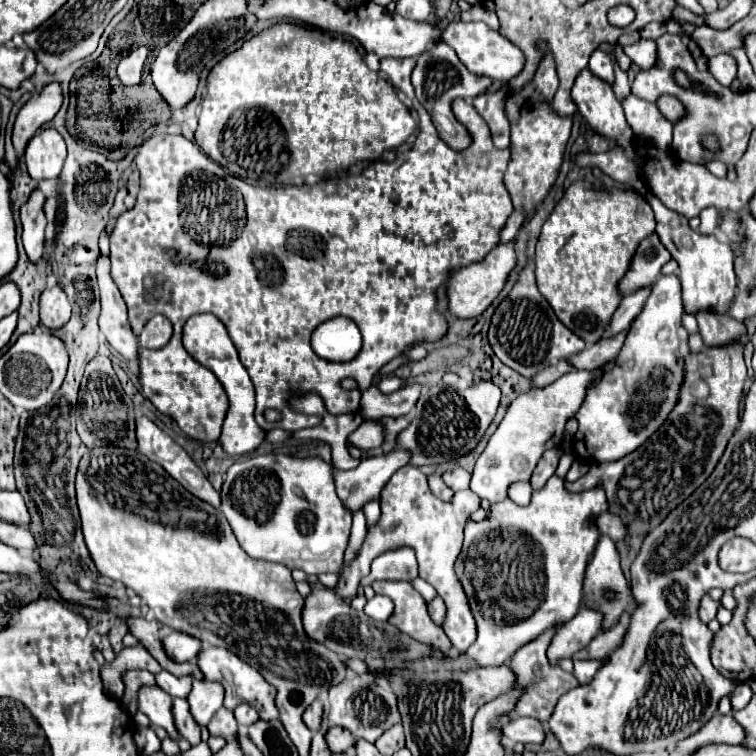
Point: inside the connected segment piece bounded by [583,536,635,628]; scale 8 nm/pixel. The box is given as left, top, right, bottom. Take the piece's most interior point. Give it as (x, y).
(606, 589)

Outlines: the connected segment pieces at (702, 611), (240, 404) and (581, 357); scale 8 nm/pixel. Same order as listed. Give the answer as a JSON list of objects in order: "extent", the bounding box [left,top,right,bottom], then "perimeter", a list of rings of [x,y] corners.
[{"extent":[699,596,721,624],"perimeter":[[[703,596],[701,602],[699,602],[699,618],[701,618],[701,622],[705,622],[705,624],[711,622],[715,618],[715,612],[717,612],[719,606],[721,606],[719,602],[711,600],[709,596]]]},{"extent":[183,314,265,456],"perimeter":[[[195,314],[187,320],[187,324],[183,328],[183,346],[199,364],[209,368],[217,376],[217,380],[223,384],[223,388],[227,392],[229,410],[227,410],[227,418],[225,418],[225,424],[223,424],[223,430],[219,436],[221,448],[229,456],[251,454],[263,442],[265,432],[253,420],[253,410],[255,410],[253,384],[251,384],[247,370],[243,368],[243,364],[237,358],[237,350],[235,350],[231,338],[227,336],[225,326],[211,314]]]},{"extent":[567,332,623,370],"perimeter":[[[621,332],[619,336],[615,338],[609,338],[609,340],[599,340],[595,346],[591,348],[585,348],[583,352],[571,356],[567,362],[575,368],[575,370],[599,370],[611,362],[615,362],[621,346],[623,346],[623,334]]]}]

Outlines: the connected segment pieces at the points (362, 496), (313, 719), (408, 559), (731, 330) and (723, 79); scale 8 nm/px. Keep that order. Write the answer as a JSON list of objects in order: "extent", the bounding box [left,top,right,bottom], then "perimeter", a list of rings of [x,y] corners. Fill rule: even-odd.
[{"extent":[333,448,409,512],"perimeter":[[[395,448],[389,454],[379,458],[363,458],[355,470],[337,470],[333,468],[335,490],[341,502],[355,512],[355,508],[363,508],[365,502],[379,498],[383,484],[397,472],[401,466],[409,464],[409,454],[403,448]]]},{"extent":[303,698,325,732],"perimeter":[[[317,698],[303,714],[303,722],[315,732],[321,728],[321,722],[323,722],[323,712],[325,712],[325,704],[321,698]]]},{"extent":[360,546,419,586],"perimeter":[[[409,546],[393,550],[391,556],[393,558],[389,558],[389,552],[377,556],[371,564],[370,574],[361,580],[360,586],[371,585],[373,580],[413,580],[419,574],[415,552]]]},{"extent":[697,310,747,346],"perimeter":[[[699,310],[697,324],[705,346],[719,346],[719,344],[743,340],[747,334],[743,322],[737,322],[727,314],[717,314],[711,310]]]},{"extent":[707,54,735,86],"perimeter":[[[719,54],[715,58],[709,58],[707,70],[721,86],[729,86],[735,80],[735,62],[727,54]]]}]

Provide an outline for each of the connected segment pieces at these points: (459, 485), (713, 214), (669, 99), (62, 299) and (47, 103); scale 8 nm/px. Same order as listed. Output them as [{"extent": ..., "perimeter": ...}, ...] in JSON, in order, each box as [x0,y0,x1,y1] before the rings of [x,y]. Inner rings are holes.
[{"extent":[442,467,471,492],"perimeter":[[[457,467],[452,471],[444,473],[442,478],[449,488],[454,492],[457,492],[467,488],[467,484],[469,484],[469,476],[471,476],[471,474],[469,474],[467,470],[463,470],[462,467]]]},{"extent":[699,208,719,234],"perimeter":[[[709,208],[709,210],[701,210],[701,214],[699,214],[699,220],[701,220],[701,226],[699,226],[699,230],[703,232],[703,234],[713,234],[713,230],[717,228],[717,224],[719,224],[719,210],[715,210],[715,208]]]},{"extent":[657,96,683,122],"perimeter":[[[663,96],[663,100],[659,100],[657,106],[663,112],[663,116],[667,116],[667,120],[671,120],[671,122],[675,122],[675,120],[679,120],[679,116],[683,116],[683,106],[673,96]]]},{"extent":[41,286,71,330],"perimeter":[[[55,286],[41,294],[41,324],[49,330],[63,328],[71,318],[71,304],[65,292]]]},{"extent":[13,82,63,156],"perimeter":[[[51,82],[43,88],[39,96],[31,96],[21,112],[17,114],[15,128],[13,128],[13,146],[19,156],[23,156],[23,150],[29,142],[29,138],[53,116],[59,112],[63,104],[63,90],[59,82]]]}]

